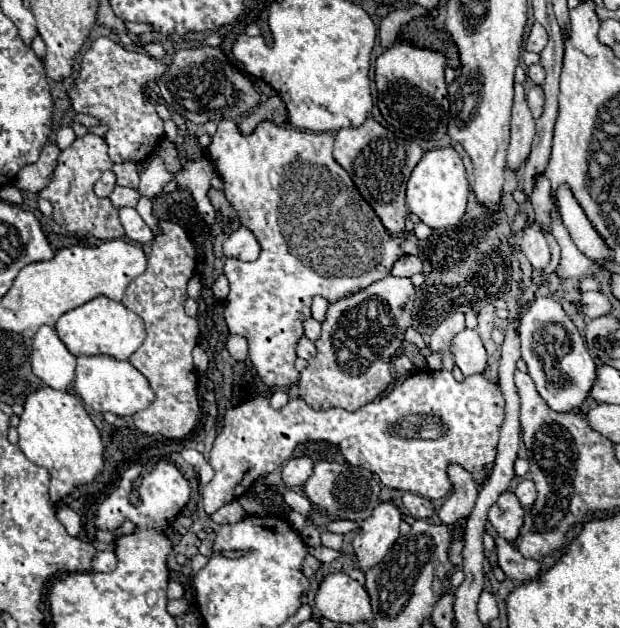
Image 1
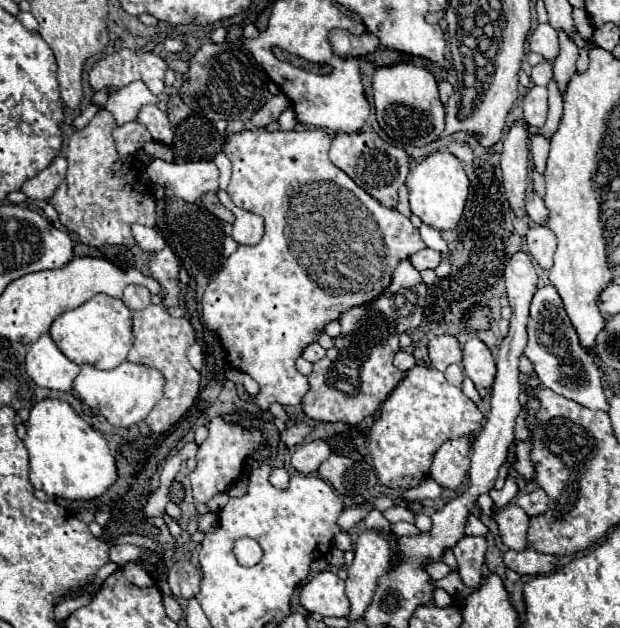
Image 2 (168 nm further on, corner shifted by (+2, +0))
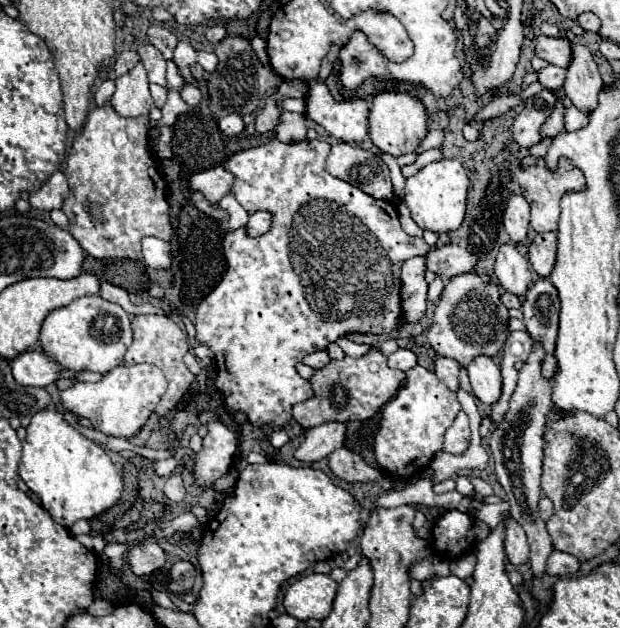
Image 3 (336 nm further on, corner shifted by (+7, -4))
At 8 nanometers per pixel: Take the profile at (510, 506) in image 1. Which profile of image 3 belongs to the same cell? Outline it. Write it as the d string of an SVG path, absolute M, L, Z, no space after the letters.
M509 518L505 526L505 552L509 562L515 566L529 562L529 544L521 524L515 518Z

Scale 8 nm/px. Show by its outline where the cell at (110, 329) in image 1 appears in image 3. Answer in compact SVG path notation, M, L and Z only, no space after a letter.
M83 296L69 306L53 310L45 318L39 344L53 360L69 370L91 370L105 374L123 364L123 356L131 344L129 314L119 304L107 302L101 296Z

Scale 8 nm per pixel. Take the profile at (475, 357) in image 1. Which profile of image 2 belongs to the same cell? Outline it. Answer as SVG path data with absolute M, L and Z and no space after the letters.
M474 336L466 342L462 356L464 356L464 372L474 382L474 386L490 388L494 384L496 362L494 362L488 346Z

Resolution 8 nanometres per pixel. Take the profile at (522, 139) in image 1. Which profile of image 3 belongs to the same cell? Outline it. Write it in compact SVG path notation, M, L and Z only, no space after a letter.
M509 196L503 224L507 234L511 236L513 242L523 244L527 240L527 226L529 226L529 204L523 196Z

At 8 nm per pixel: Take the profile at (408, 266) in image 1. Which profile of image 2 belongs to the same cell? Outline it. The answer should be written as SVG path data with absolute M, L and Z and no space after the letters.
M424 248L416 254L412 254L410 262L414 264L416 270L426 270L426 268L436 268L442 262L442 256L440 256L440 252L436 252L432 248Z

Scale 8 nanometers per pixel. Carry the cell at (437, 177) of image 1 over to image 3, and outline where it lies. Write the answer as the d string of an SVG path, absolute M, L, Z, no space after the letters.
M439 160L431 162L425 168L421 168L415 176L407 178L405 184L405 204L411 210L411 218L421 226L423 230L431 230L435 234L445 234L451 230L457 230L463 222L465 214L465 196L467 196L467 174L465 168L457 160Z

